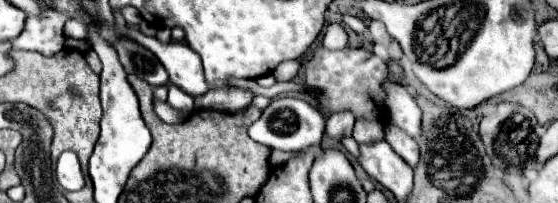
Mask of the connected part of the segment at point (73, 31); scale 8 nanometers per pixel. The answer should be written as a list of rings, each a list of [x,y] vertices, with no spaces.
[[[68,20],[64,24],[64,36],[66,38],[84,38],[86,36],[86,24],[82,20]]]

